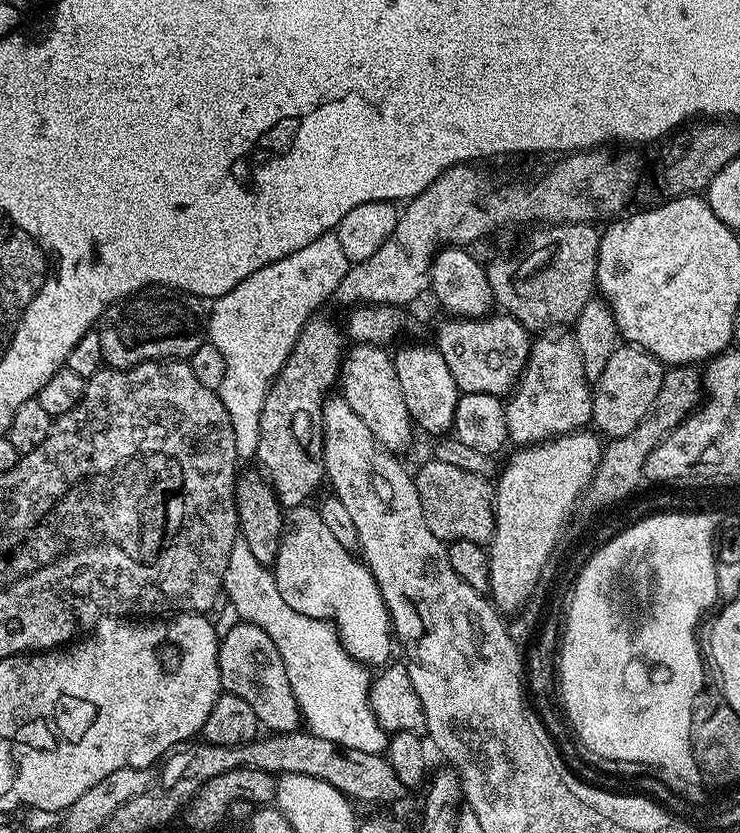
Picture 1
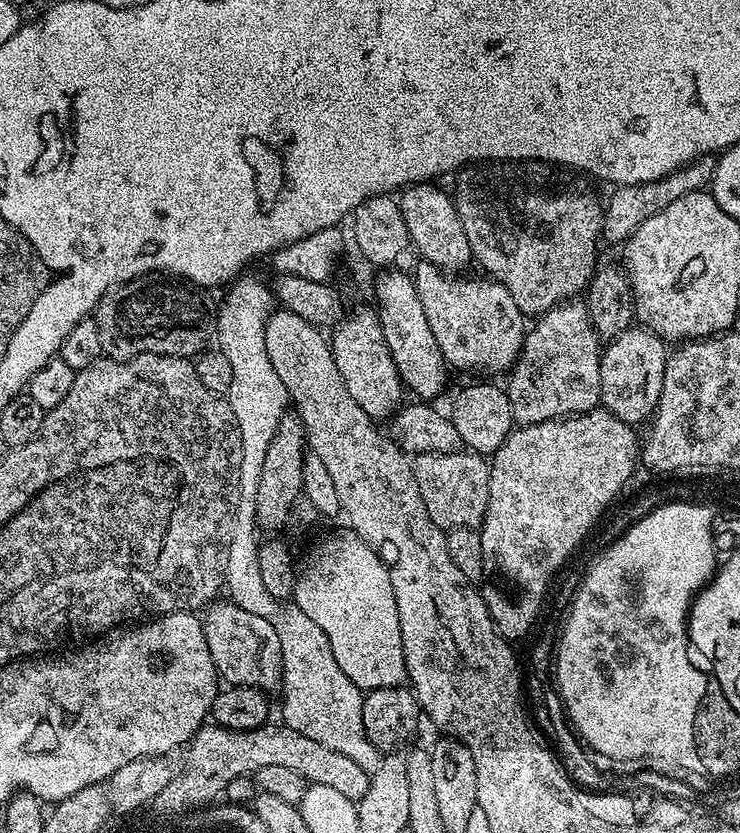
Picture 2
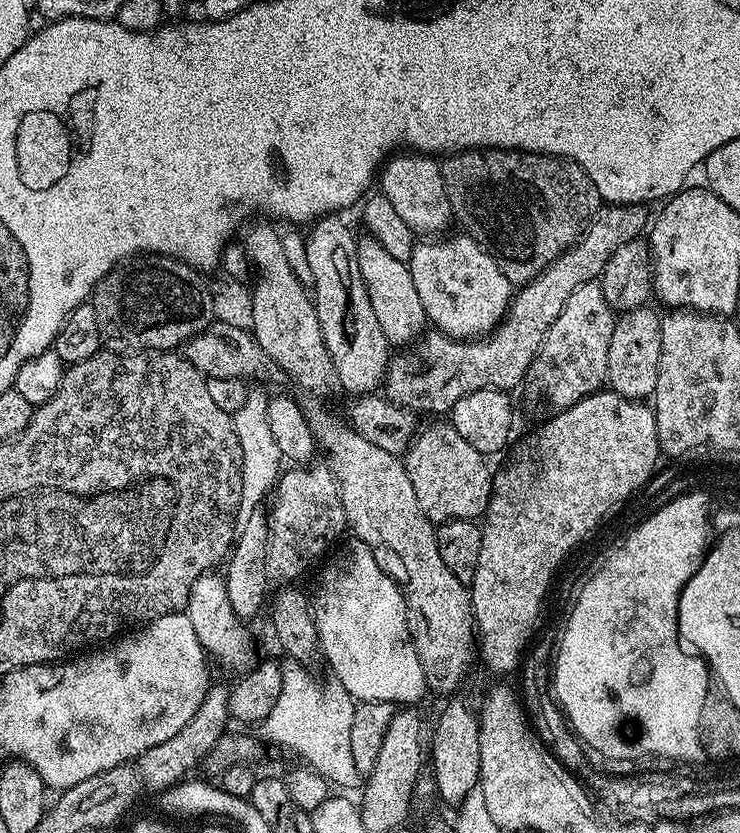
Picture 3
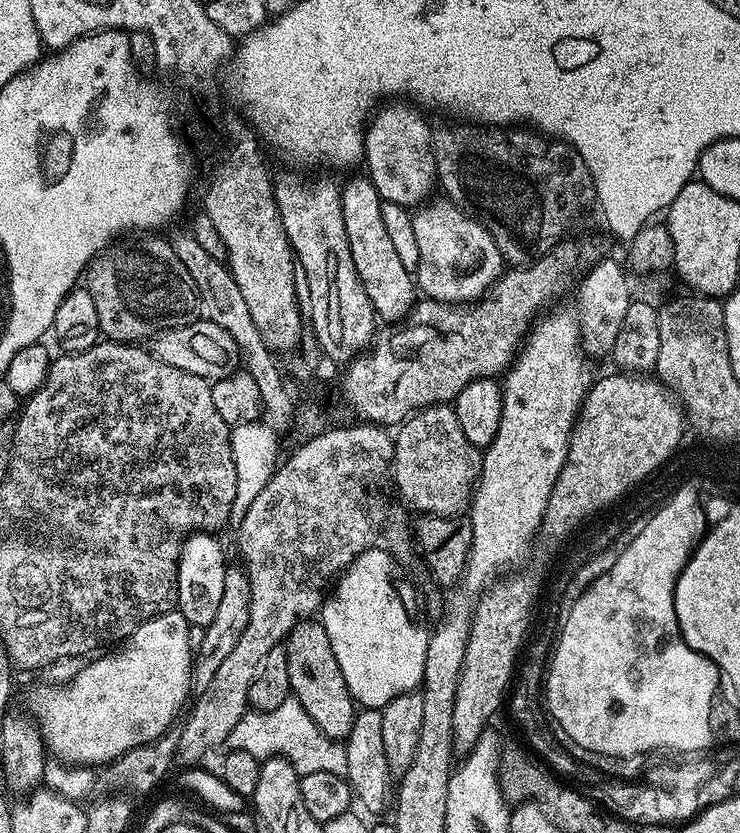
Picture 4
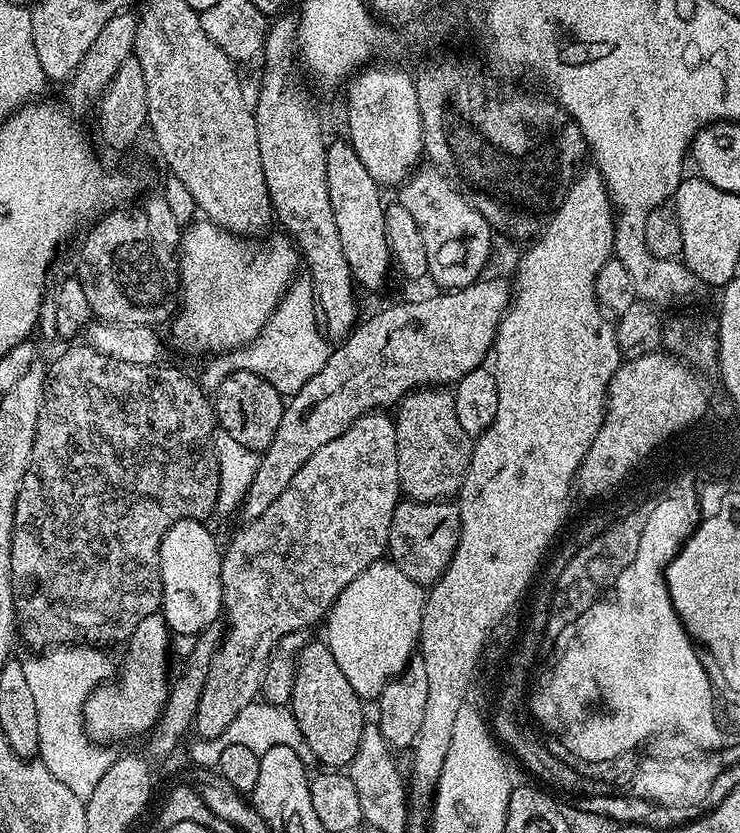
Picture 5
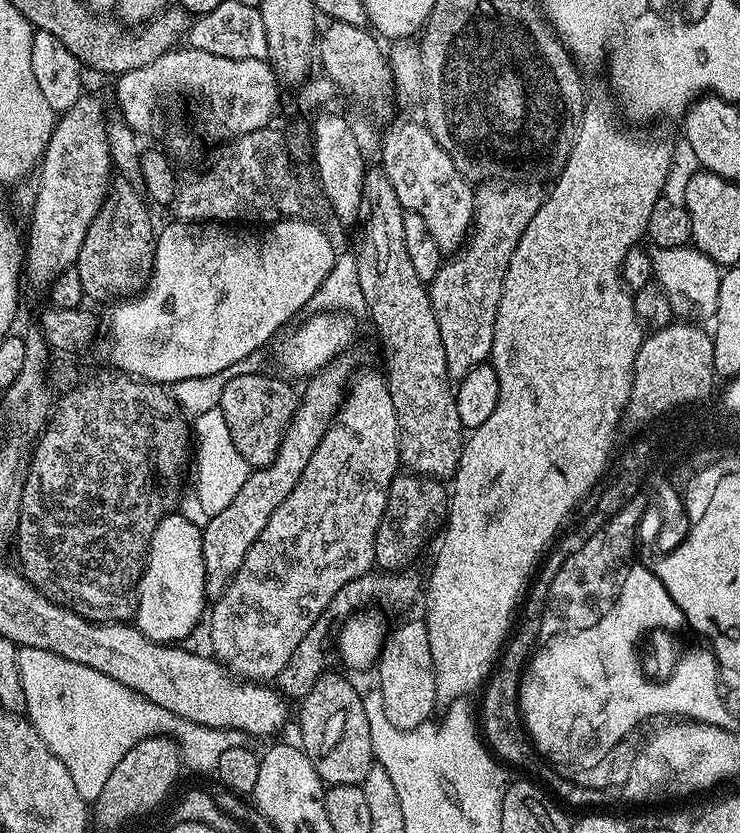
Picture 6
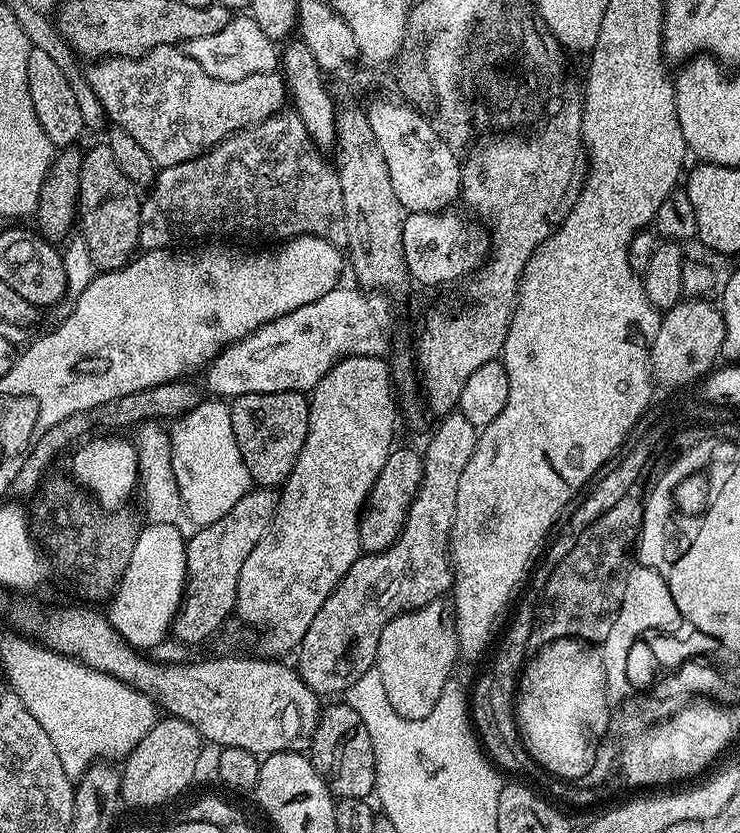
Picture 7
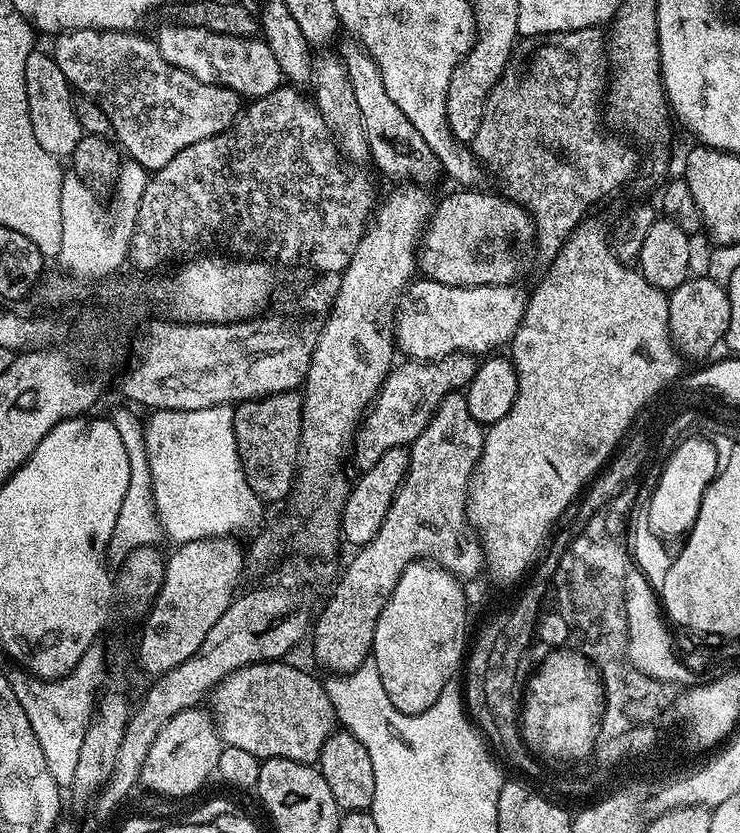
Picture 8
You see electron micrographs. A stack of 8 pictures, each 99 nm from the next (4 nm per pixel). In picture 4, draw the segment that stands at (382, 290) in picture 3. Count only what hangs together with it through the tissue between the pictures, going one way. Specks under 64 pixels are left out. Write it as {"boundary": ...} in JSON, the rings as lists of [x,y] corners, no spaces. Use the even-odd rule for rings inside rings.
{"boundary":[[[360,174],[353,180],[348,180],[340,188],[340,201],[342,202],[342,222],[346,226],[346,238],[350,242],[350,258],[354,258],[354,270],[358,270],[358,278],[370,298],[372,308],[377,317],[384,322],[399,322],[412,310],[412,305],[417,303],[418,292],[413,273],[402,266],[398,253],[382,222],[382,201],[378,190],[373,186],[367,175]]]}

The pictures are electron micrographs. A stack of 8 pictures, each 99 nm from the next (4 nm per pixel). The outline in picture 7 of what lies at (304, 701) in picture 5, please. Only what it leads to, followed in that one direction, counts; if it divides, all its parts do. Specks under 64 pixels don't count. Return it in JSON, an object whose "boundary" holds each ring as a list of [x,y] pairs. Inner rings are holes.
{"boundary":[[[347,702],[332,704],[329,708],[327,705],[321,711],[320,721],[312,735],[310,759],[333,797],[363,800],[373,795],[376,787],[374,746],[366,726],[362,726],[362,718],[358,718]]]}

